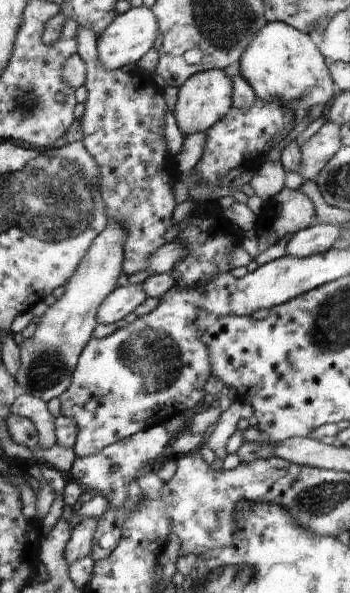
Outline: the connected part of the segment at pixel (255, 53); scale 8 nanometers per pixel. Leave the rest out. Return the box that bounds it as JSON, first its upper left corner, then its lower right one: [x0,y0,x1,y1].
[240,22,333,118]

